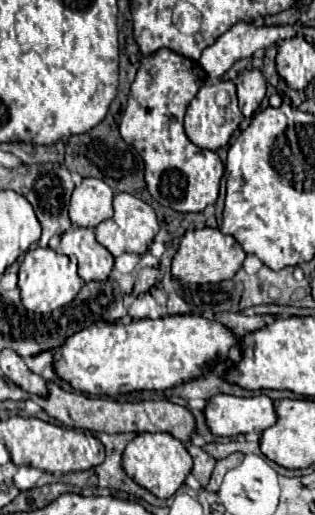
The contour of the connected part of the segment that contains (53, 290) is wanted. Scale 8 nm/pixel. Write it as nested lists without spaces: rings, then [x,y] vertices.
[[[36,248],[36,250],[28,250],[24,262],[20,264],[18,286],[22,294],[22,304],[30,312],[44,314],[48,310],[56,310],[70,304],[70,300],[74,300],[74,296],[80,292],[84,282],[78,276],[77,264],[72,263],[68,256],[56,254],[52,248]]]

